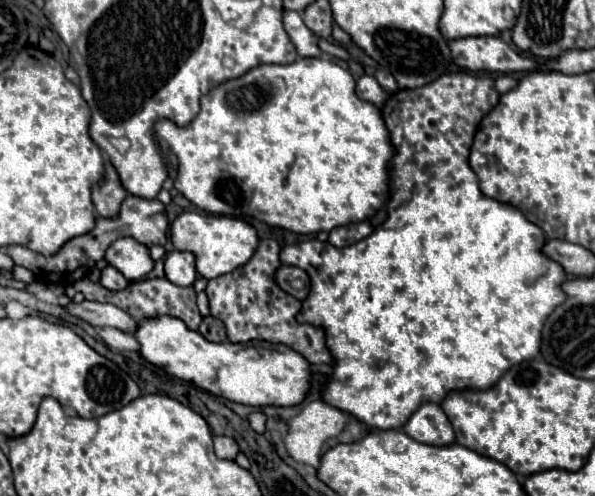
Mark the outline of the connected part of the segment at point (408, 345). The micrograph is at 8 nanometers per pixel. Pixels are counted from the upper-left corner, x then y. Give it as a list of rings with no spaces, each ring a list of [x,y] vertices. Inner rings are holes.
[[[468,71],[446,73],[426,87],[394,91],[388,97],[390,103],[384,103],[384,107],[382,107],[382,115],[384,115],[386,127],[390,131],[392,145],[396,147],[396,155],[390,165],[394,195],[390,197],[390,203],[388,203],[388,219],[378,229],[374,229],[374,233],[368,235],[366,239],[362,239],[354,245],[342,247],[342,249],[336,249],[330,243],[322,243],[318,239],[310,239],[310,241],[302,241],[298,245],[286,245],[280,251],[282,263],[304,269],[312,281],[310,295],[302,303],[298,321],[300,323],[306,321],[316,327],[322,325],[326,331],[326,345],[336,359],[334,373],[330,375],[330,383],[324,389],[324,401],[328,405],[334,405],[334,407],[358,417],[360,421],[364,421],[370,427],[400,429],[412,417],[412,413],[426,401],[440,403],[446,397],[446,393],[450,393],[450,391],[490,389],[490,385],[496,385],[498,379],[502,377],[502,373],[506,373],[506,369],[510,369],[516,363],[530,361],[540,353],[542,327],[544,327],[548,315],[562,301],[566,301],[566,293],[562,293],[562,281],[566,281],[566,271],[560,263],[552,261],[550,257],[546,257],[542,253],[542,247],[546,243],[546,235],[542,233],[542,229],[538,225],[530,223],[522,215],[520,209],[486,197],[478,187],[476,173],[470,169],[468,155],[470,155],[474,135],[482,123],[482,117],[486,113],[490,113],[490,109],[494,109],[494,105],[498,105],[498,97],[500,97],[500,93],[494,87],[494,77],[490,77],[490,75],[478,77]]]

